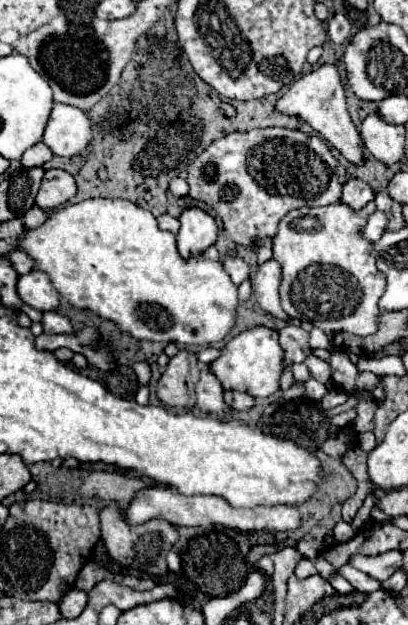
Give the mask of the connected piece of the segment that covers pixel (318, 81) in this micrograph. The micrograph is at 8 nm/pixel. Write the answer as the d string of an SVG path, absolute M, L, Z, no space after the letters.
M320 65L318 69L310 71L308 75L302 75L298 81L290 85L286 95L282 95L276 103L274 109L278 113L290 115L290 117L300 117L304 119L314 131L318 131L332 147L336 147L350 163L360 165L364 161L362 151L360 151L360 133L350 121L350 115L346 111L346 97L344 97L344 87L340 81L340 75L334 65Z

